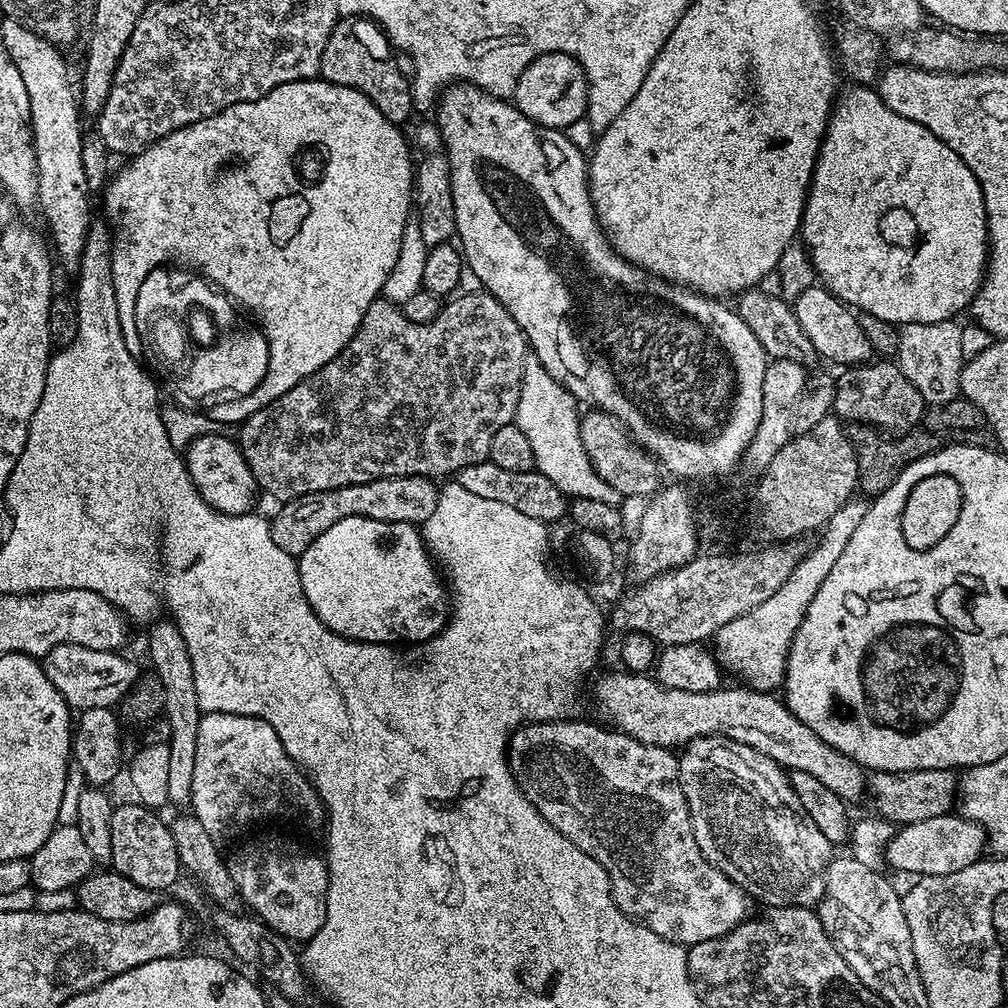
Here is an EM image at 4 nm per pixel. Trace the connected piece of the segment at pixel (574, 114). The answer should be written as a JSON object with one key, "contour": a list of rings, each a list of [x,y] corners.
{"contour":[[[541,52],[539,56],[525,63],[522,74],[516,83],[514,105],[526,118],[530,118],[542,128],[565,130],[571,123],[585,119],[588,98],[588,80],[584,76],[584,67],[575,56],[565,52]]]}

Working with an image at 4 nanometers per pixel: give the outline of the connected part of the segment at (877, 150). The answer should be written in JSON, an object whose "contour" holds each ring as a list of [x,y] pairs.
{"contour":[[[866,118],[866,122],[872,127],[871,138],[860,140],[857,137],[857,133],[854,131],[851,134],[846,134],[846,142],[850,142],[850,146],[848,146],[848,154],[850,154],[850,156],[854,156],[854,160],[852,160],[852,162],[846,166],[846,170],[848,170],[848,172],[846,172],[846,174],[842,172],[842,174],[840,174],[840,178],[836,180],[836,186],[834,186],[834,190],[838,192],[838,196],[821,197],[822,188],[819,187],[815,188],[813,191],[814,202],[806,202],[808,205],[810,205],[810,210],[804,210],[804,219],[802,221],[802,238],[810,238],[809,244],[814,244],[814,246],[816,246],[816,248],[806,248],[807,255],[811,258],[811,261],[814,262],[816,266],[816,275],[822,281],[823,287],[827,288],[828,291],[832,293],[832,295],[837,296],[839,300],[843,300],[845,304],[851,306],[853,309],[859,310],[863,314],[874,314],[874,318],[882,318],[886,322],[890,322],[891,324],[895,324],[897,326],[903,326],[906,324],[921,324],[922,322],[940,322],[942,320],[953,319],[953,317],[957,315],[955,312],[962,311],[963,308],[971,302],[972,295],[974,295],[974,297],[977,295],[978,289],[982,284],[982,279],[978,277],[977,271],[986,270],[986,262],[982,258],[982,249],[983,245],[988,243],[988,226],[987,218],[984,214],[984,192],[980,188],[980,179],[976,176],[972,176],[971,166],[967,164],[965,157],[961,155],[959,158],[954,158],[952,162],[946,162],[942,168],[930,168],[928,176],[920,176],[920,160],[916,160],[916,156],[912,156],[912,152],[908,152],[908,148],[906,148],[906,140],[898,140],[898,130],[896,130],[896,144],[880,144],[880,140],[888,140],[888,136],[880,136],[880,124],[874,124],[874,122],[870,122],[870,118]]]}

